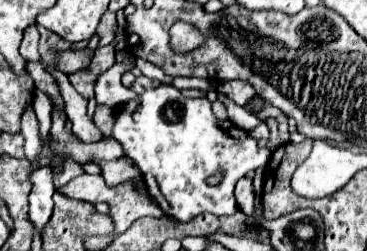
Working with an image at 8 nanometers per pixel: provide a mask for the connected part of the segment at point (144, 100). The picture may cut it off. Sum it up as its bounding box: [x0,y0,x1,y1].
[111,84,271,222]

